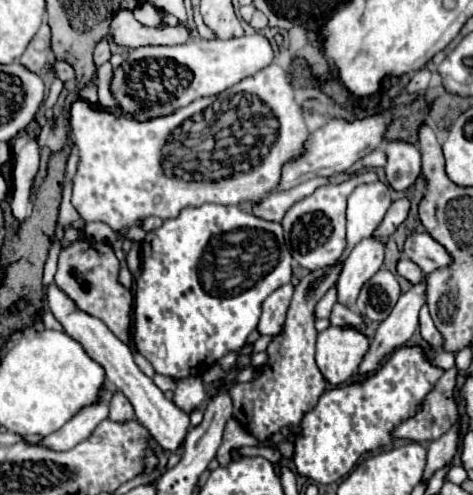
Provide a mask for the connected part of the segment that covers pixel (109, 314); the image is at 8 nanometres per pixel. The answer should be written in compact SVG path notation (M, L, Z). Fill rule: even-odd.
M81 240L59 254L55 286L75 302L77 310L103 320L119 340L129 344L133 296L119 284L117 274L119 274L119 260L115 258L113 248L109 244L93 244L91 240Z

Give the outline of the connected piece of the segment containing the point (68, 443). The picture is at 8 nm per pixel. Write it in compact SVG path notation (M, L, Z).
M103 386L99 390L97 402L81 408L63 428L59 428L57 432L53 432L47 438L43 438L41 446L47 446L51 450L71 450L79 442L89 438L91 432L95 430L95 426L101 420L107 418L109 404L111 404L113 396L115 396L115 390L109 390L107 386Z

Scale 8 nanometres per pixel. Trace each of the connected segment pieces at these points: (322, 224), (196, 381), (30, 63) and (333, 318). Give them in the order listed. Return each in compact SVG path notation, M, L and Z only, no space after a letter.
M357 174L351 176L349 180L341 184L327 184L317 188L309 198L299 200L293 204L281 226L285 232L285 242L291 252L291 256L307 270L319 270L325 266L331 266L345 250L347 246L347 236L345 236L345 208L347 208L347 198L349 194L359 186L365 184L373 174Z
M199 376L179 380L179 384L173 392L173 404L181 406L181 410L185 414L191 414L193 410L203 408L205 398L207 398L207 392L205 392L205 386Z
M43 22L41 28L39 28L39 32L37 32L35 38L31 40L31 44L27 46L25 54L19 58L19 62L21 62L27 70L31 70L31 72L39 72L39 70L47 64L49 56L51 56L49 26L47 26L47 22Z
M339 302L333 306L331 316L329 316L329 322L335 324L335 326L347 326L347 324L351 324L351 326L355 326L355 328L359 328L359 330L365 328L363 318L361 318L359 314L355 314L351 308L347 308L347 306L339 304Z

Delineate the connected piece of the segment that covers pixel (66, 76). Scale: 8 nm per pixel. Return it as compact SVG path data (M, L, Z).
M53 62L51 64L51 70L57 74L57 78L59 80L71 80L73 76L75 76L75 72L73 72L73 68L67 64L67 62Z

